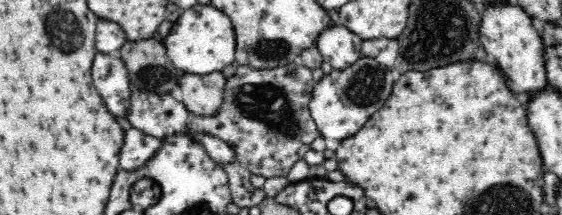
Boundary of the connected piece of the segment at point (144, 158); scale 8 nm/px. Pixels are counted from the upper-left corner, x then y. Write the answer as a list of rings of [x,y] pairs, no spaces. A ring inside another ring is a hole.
[[[131,127],[126,130],[125,146],[120,154],[120,166],[126,171],[143,168],[161,149],[164,139],[147,136]]]

